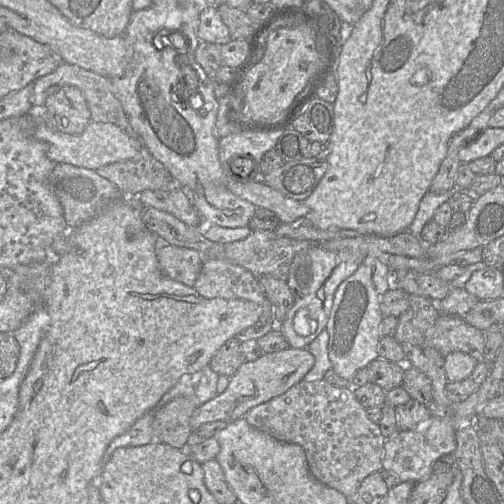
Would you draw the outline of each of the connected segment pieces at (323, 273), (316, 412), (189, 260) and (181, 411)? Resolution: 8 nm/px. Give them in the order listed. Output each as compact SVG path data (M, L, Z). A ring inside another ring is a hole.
M312 244L295 255L286 280L294 303L283 321L276 324L290 348L306 348L325 329L335 291L358 269L363 258L352 252L326 250L318 244Z
M324 379L313 382L302 380L280 396L253 407L242 418L279 441L300 445L305 451L311 474L318 481L344 494L349 501L368 475L382 470L387 438L382 435L379 425L368 418L366 408L358 402L351 387L333 386Z
M160 242L157 259L163 273L169 278L193 287L204 264L195 250Z
M177 397L161 407L156 407L152 430L154 442L162 442L174 448L186 449L187 440L192 433L190 417L196 410L192 398Z

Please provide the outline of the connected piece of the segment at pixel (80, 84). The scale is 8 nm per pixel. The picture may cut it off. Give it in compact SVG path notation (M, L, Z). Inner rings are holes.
M62 63L54 71L33 82L32 106L42 107L50 95L62 87L73 86L80 89L83 93L90 108L92 121L115 124L124 129L132 137L139 139L129 122L121 102L113 94L111 85L111 78L96 74L76 65Z

